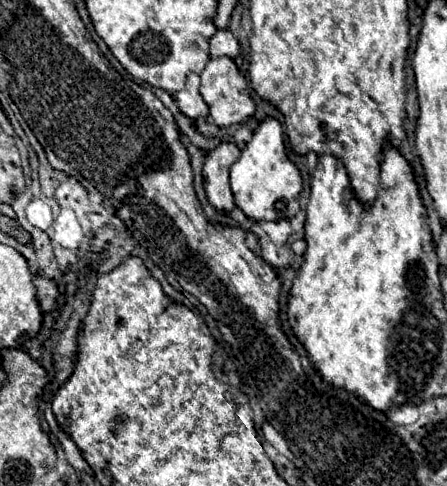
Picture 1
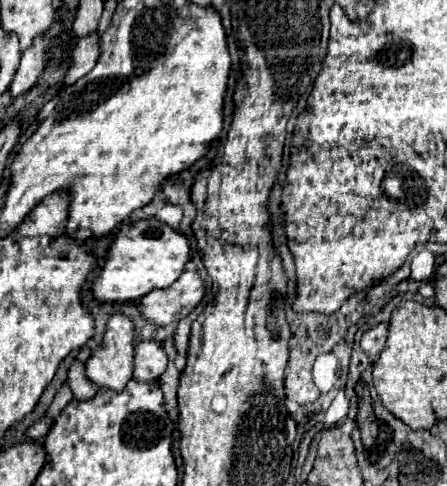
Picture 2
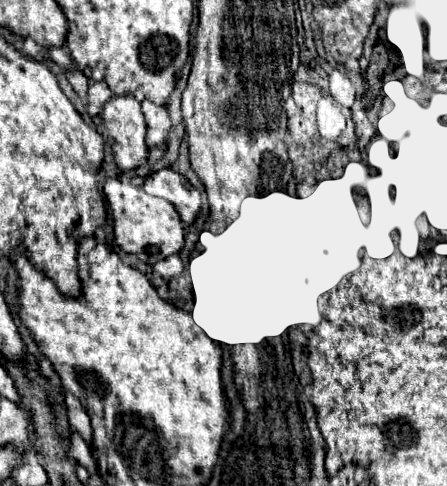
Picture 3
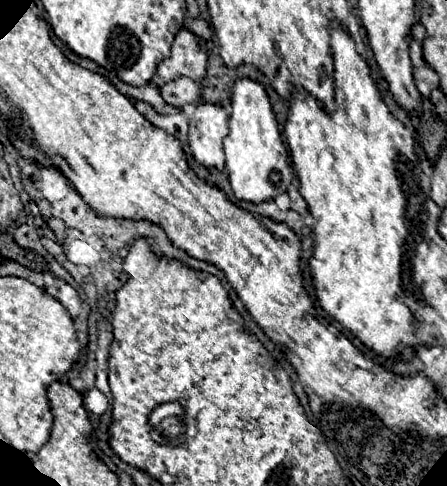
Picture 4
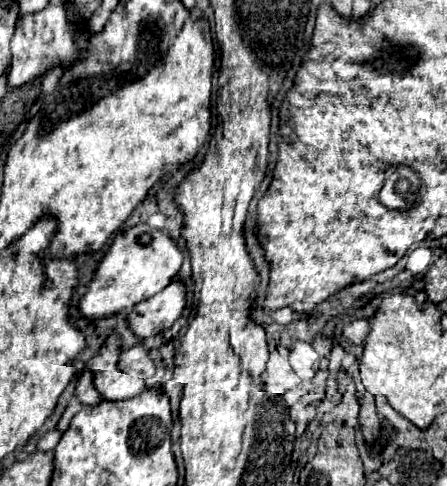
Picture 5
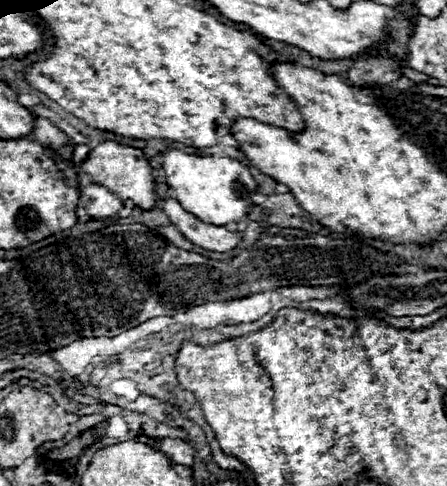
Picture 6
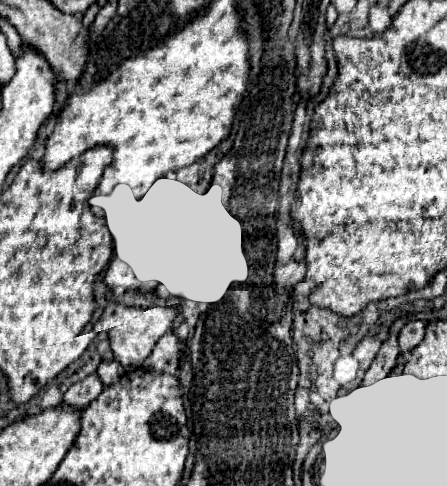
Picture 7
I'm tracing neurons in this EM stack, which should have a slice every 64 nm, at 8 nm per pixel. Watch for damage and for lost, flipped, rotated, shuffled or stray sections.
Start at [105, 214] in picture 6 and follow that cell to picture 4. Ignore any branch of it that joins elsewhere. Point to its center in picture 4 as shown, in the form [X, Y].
[181, 90]

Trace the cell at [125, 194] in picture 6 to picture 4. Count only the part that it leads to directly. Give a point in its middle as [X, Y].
[188, 55]

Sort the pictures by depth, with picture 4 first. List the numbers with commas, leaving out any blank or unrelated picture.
4, 5, 2, 3, 1, 7, 6

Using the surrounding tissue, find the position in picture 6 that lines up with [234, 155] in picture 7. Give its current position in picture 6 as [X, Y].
[318, 239]

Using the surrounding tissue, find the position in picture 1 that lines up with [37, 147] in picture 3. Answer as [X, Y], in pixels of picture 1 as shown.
[310, 40]

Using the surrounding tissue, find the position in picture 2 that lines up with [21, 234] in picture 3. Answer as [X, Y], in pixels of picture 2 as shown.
[10, 231]

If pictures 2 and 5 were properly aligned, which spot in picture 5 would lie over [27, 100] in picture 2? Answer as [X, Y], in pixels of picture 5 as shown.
[20, 92]

